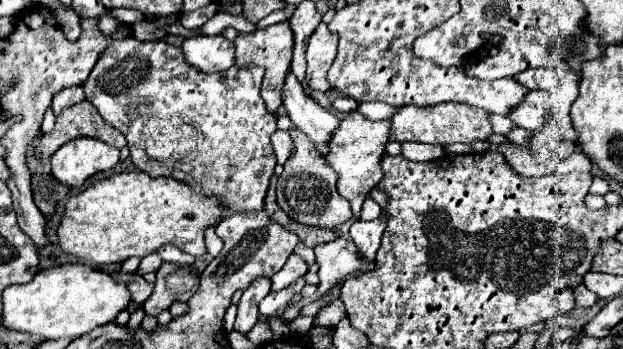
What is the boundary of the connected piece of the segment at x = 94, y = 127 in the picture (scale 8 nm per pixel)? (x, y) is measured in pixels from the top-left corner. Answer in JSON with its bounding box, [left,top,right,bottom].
[33,100,127,158]

